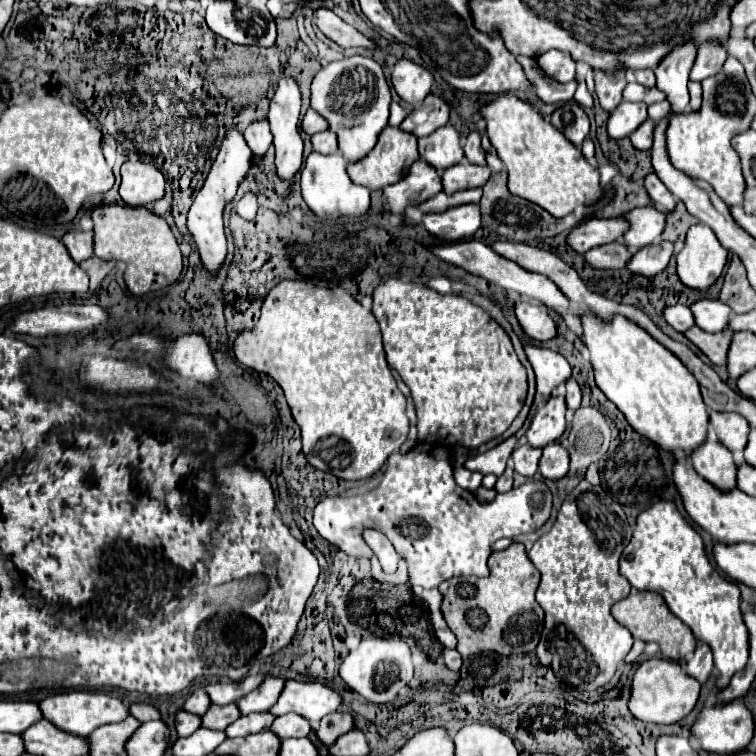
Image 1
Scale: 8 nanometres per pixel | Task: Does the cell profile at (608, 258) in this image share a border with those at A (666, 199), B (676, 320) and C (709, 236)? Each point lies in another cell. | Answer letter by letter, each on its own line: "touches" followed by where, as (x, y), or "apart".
A: apart
B: apart
C: apart

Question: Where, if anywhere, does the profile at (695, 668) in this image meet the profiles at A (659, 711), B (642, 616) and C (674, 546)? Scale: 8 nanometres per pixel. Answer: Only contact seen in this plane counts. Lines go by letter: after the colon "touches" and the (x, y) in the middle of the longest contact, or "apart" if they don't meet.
A: touches (690, 675)
B: touches (692, 652)
C: touches (711, 652)

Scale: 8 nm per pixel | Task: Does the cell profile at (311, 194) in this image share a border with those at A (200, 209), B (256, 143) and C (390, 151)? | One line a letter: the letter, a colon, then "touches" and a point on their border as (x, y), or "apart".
A: apart
B: apart
C: touches (353, 181)

